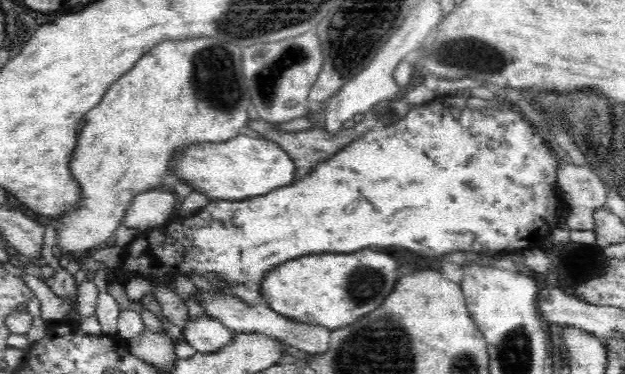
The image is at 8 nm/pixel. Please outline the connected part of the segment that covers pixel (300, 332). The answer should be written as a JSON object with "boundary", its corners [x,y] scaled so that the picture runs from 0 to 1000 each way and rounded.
{"boundary":[[[326,781],[317,799],[322,818],[333,837],[333,845],[352,858],[362,877],[373,882],[378,893],[397,893],[402,888],[421,893],[438,909],[450,912],[451,920],[461,928],[470,928],[480,939],[486,939],[494,949],[512,949],[512,944],[522,944],[525,939],[530,882],[515,872],[474,864],[442,837],[442,832],[432,829],[432,821],[421,805],[402,816],[389,807],[381,794],[352,781],[347,781],[341,791]]]}

